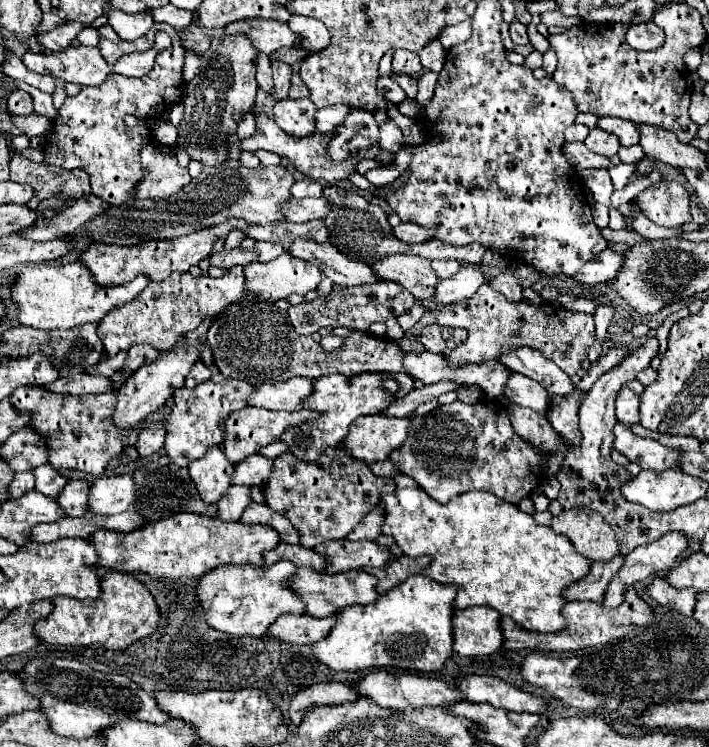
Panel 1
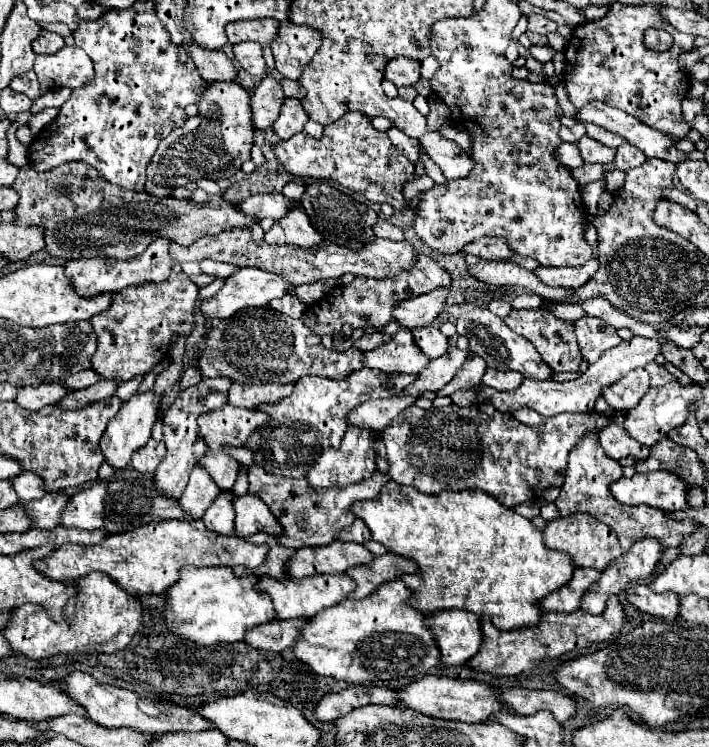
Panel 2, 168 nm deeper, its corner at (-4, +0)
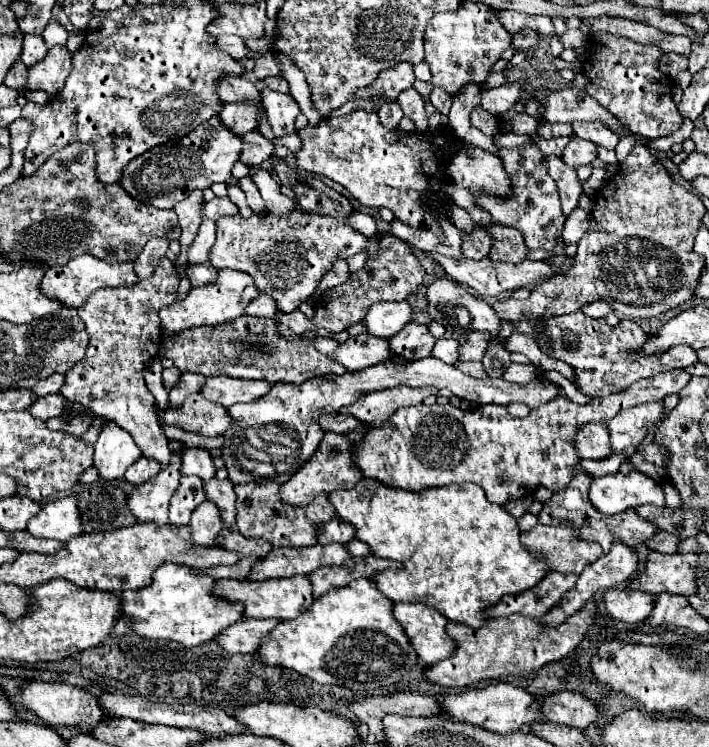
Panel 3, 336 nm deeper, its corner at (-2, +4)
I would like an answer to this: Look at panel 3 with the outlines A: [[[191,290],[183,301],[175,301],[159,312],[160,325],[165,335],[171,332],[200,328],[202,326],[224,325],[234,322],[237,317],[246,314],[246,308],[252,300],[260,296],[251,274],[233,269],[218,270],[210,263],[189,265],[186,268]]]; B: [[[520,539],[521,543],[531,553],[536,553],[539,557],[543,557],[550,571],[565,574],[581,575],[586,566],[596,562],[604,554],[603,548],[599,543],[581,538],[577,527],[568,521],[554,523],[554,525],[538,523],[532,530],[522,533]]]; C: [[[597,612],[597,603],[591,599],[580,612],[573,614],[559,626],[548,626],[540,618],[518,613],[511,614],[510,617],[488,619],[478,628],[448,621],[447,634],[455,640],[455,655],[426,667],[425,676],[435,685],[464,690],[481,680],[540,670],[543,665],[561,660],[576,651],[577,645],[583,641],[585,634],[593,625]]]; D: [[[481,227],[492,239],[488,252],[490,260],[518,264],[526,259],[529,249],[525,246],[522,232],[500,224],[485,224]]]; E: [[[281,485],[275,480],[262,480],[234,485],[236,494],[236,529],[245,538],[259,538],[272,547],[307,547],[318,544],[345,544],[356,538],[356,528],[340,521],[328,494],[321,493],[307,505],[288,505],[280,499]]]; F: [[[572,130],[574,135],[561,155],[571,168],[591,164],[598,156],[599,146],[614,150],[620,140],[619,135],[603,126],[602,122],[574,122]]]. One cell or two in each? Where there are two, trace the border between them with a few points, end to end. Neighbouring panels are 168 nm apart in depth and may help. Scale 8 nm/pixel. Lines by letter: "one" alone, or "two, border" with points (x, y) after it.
A: two, border (218, 270), (215, 278), (210, 283), (191, 287)
B: one
C: one
D: one
E: two, border (336, 516), (326, 521), (316, 530), (315, 540), (317, 542)
F: two, border (574, 134), (587, 140), (599, 145)

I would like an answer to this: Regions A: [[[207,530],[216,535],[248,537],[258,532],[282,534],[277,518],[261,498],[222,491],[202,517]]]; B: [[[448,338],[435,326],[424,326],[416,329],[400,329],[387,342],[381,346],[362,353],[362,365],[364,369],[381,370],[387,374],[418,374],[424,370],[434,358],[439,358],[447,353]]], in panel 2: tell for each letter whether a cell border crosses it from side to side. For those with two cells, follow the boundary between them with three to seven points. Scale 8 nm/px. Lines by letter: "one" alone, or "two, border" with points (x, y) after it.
A: two, border (234, 495), (232, 497), (234, 534)
B: two, border (411, 330), (413, 343), (429, 361)

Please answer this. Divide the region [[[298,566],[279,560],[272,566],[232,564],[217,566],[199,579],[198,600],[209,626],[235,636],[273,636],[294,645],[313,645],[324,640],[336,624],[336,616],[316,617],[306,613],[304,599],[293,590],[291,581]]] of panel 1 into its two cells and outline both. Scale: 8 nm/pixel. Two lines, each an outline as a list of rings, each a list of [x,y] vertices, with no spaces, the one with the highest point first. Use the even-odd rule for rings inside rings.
[[[279,560],[272,566],[232,564],[217,566],[199,579],[198,600],[205,611],[209,626],[235,636],[268,636],[269,627],[284,614],[305,614],[304,599],[293,590],[291,581],[298,566],[290,560]]]
[[[284,614],[269,627],[268,636],[294,645],[313,645],[324,640],[336,624],[336,616],[316,617],[309,614]]]

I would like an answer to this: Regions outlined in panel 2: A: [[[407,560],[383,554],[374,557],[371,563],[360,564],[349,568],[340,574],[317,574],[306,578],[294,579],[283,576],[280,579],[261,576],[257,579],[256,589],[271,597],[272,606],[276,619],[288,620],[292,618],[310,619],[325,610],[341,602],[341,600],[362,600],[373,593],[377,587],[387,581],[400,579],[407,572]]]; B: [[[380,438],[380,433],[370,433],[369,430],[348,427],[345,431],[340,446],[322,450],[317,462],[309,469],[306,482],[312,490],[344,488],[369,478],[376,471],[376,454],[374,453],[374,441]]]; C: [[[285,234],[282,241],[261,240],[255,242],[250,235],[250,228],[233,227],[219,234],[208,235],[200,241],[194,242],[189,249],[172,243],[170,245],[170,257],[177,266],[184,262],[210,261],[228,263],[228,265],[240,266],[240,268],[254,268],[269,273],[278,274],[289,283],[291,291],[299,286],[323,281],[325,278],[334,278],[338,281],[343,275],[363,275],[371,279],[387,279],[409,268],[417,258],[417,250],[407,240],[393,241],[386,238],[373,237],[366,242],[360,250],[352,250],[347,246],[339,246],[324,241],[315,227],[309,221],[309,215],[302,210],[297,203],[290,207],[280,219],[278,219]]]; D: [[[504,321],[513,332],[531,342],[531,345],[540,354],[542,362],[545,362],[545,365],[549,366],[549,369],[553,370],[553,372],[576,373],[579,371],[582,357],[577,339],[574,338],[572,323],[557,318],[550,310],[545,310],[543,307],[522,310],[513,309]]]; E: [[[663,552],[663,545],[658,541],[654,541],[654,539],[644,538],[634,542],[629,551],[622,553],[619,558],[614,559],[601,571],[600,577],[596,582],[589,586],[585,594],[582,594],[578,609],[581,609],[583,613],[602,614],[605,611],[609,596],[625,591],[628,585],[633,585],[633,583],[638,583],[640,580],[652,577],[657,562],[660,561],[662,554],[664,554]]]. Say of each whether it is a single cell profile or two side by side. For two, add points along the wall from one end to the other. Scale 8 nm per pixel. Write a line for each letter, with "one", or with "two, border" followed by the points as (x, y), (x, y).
A: two, border (343, 573), (355, 584), (354, 588), (347, 595), (348, 598)
B: one
C: two, border (282, 241), (302, 247), (316, 246), (323, 241)
D: one
E: one

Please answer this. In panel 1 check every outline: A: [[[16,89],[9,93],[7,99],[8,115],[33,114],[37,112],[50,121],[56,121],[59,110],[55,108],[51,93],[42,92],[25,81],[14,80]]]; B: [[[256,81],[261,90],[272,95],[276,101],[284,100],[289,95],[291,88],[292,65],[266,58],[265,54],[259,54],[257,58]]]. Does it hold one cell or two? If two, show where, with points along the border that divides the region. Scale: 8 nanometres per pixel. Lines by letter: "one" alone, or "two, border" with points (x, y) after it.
A: two, border (16, 89), (24, 89), (31, 96), (34, 110)
B: two, border (272, 61), (270, 64), (274, 86), (272, 95)

